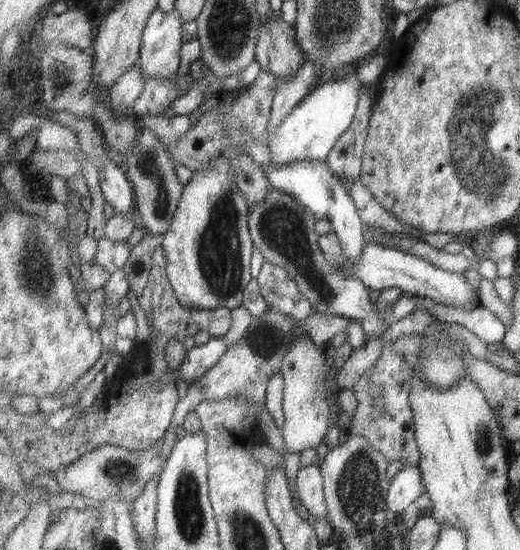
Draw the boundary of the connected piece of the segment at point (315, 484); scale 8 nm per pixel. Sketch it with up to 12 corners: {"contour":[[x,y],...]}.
{"contour":[[315,464],[301,467],[297,496],[315,518],[327,518],[324,476]]}

